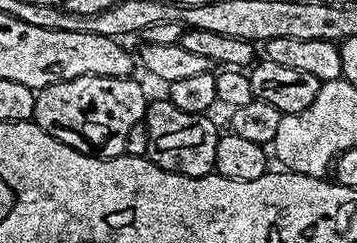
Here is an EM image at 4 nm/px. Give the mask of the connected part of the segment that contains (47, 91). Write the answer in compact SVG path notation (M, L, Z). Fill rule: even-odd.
M77 77L76 79L60 79L59 82L42 87L35 96L35 117L37 124L49 137L69 145L86 155L96 155L99 159L112 159L125 152L125 141L129 137L129 129L133 125L143 123L147 114L149 95L143 92L141 84L135 77Z

